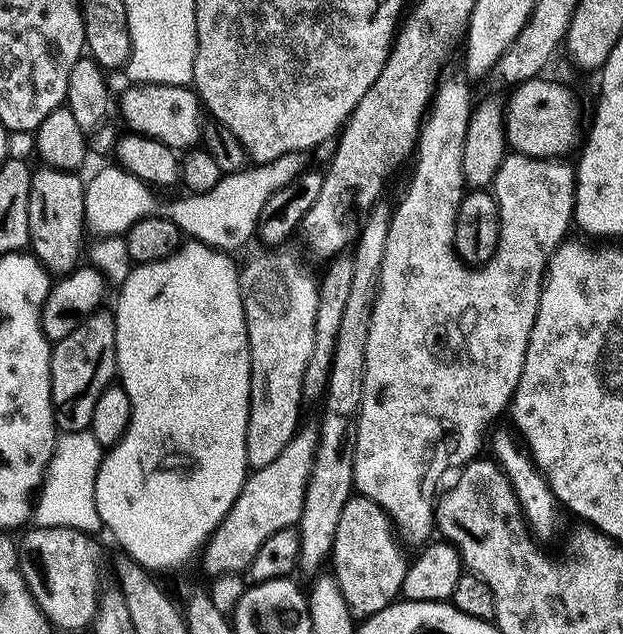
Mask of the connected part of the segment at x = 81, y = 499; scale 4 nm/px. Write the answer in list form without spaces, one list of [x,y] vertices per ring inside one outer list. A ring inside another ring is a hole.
[[[86,432],[81,435],[82,441],[82,466],[74,466],[68,455],[62,452],[55,453],[42,479],[42,485],[36,495],[32,522],[34,526],[67,526],[83,530],[84,533],[94,536],[97,530],[103,529],[100,512],[96,508],[96,476],[104,457],[104,447]]]

